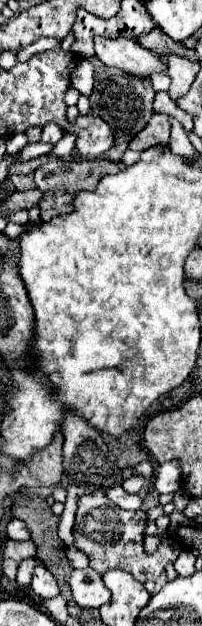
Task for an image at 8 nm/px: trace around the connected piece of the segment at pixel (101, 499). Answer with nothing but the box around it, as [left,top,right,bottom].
[74,490,182,582]

